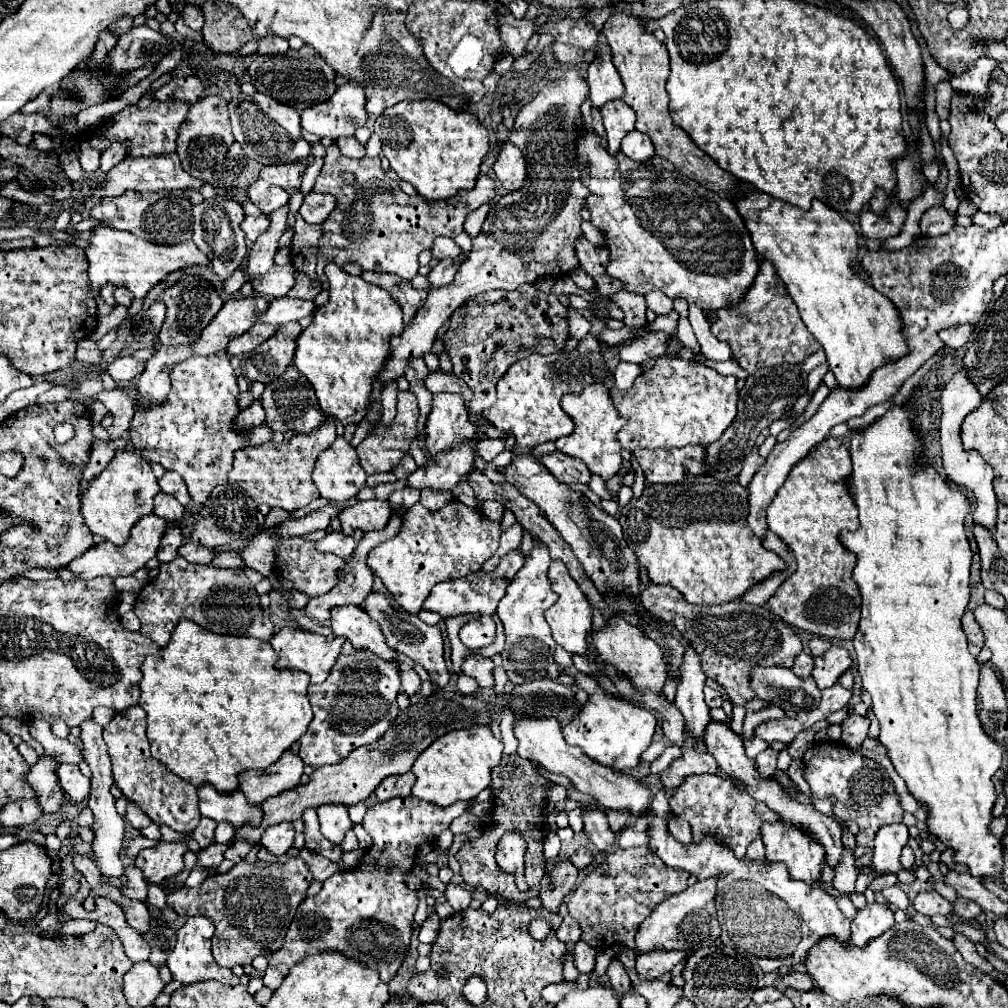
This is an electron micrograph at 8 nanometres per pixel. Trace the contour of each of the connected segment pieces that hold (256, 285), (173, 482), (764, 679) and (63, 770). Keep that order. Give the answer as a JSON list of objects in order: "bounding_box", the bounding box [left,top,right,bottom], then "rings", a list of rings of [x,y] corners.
[{"bounding_box":[252,264,294,298],"rings":[[[274,264],[264,276],[256,276],[252,280],[254,294],[268,296],[268,298],[286,296],[292,286],[294,286],[294,270],[290,264],[288,266]]]},{"bounding_box":[158,472,190,506],"rings":[[[166,472],[166,474],[158,480],[158,484],[160,484],[162,492],[176,496],[176,498],[178,498],[178,502],[180,502],[182,506],[186,506],[186,504],[190,502],[188,488],[186,488],[184,480],[180,480],[180,476],[178,476],[176,472]]]},{"bounding_box":[750,666,820,710],"rings":[[[756,666],[750,674],[750,690],[756,698],[782,710],[810,710],[820,704],[820,690],[816,682],[796,676],[790,668],[782,666]]]},{"bounding_box":[58,764,90,804],"rings":[[[60,764],[58,768],[58,780],[62,790],[68,794],[70,804],[80,804],[90,794],[90,780],[80,772],[76,764]]]}]

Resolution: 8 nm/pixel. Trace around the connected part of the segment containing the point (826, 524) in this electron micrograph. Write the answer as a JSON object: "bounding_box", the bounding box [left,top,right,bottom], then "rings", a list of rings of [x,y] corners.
{"bounding_box":[766,436,860,640],"rings":[[[828,436],[794,466],[766,510],[768,528],[794,548],[798,562],[798,570],[780,584],[768,606],[786,624],[830,640],[852,640],[860,620],[860,592],[850,578],[856,556],[848,554],[838,540],[840,530],[858,528],[856,504],[842,484],[850,470],[848,448],[840,438]]]}

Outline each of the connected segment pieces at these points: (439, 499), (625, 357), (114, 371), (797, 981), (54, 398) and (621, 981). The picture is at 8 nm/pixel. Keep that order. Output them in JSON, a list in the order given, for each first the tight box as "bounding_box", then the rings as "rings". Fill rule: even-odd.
[{"bounding_box":[422,490,452,510],"rings":[[[422,490],[422,498],[426,498],[426,508],[428,510],[440,510],[444,504],[452,500],[452,490],[448,492],[438,492],[438,490]]]},{"bounding_box":[620,332,670,364],"rings":[[[650,332],[642,338],[636,338],[620,348],[620,360],[622,362],[632,362],[632,364],[642,364],[650,358],[660,358],[664,356],[666,342],[670,340],[668,334],[664,332]]]},{"bounding_box":[106,356,144,384],"rings":[[[118,356],[106,364],[106,372],[118,384],[124,384],[124,382],[132,382],[136,376],[140,376],[140,372],[144,372],[144,364],[134,360],[132,356]]]},{"bounding_box":[782,972,814,992],"rings":[[[790,972],[782,980],[784,980],[784,986],[790,986],[790,988],[796,988],[796,990],[802,990],[802,992],[810,992],[814,988],[814,982],[808,974]]]},{"bounding_box":[37,385,69,404],"rings":[[[55,385],[49,391],[38,396],[37,403],[46,404],[46,403],[62,402],[67,400],[68,397],[69,397],[69,391],[67,391],[66,386]]]},{"bounding_box":[606,958,632,996],"rings":[[[612,958],[612,960],[610,960],[606,974],[608,974],[610,986],[616,990],[618,996],[624,996],[626,992],[632,990],[632,982],[630,982],[626,970],[624,970],[624,964],[622,964],[618,958]]]}]

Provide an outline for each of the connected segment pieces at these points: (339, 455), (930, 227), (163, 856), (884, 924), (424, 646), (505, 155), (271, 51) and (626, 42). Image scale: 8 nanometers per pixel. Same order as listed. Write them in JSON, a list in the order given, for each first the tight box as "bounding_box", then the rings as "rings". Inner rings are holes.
[{"bounding_box":[314,436,366,502],"rings":[[[338,436],[334,444],[318,456],[314,484],[318,486],[322,498],[338,502],[356,496],[364,488],[366,472],[358,462],[356,448],[342,436]]]},{"bounding_box":[920,204,956,236],"rings":[[[942,204],[926,210],[926,214],[920,220],[920,228],[924,236],[940,236],[950,232],[954,226],[956,226],[956,216],[948,212]]]},{"bounding_box":[136,840,188,884],"rings":[[[160,840],[154,848],[144,848],[136,856],[136,866],[152,884],[162,884],[166,878],[176,876],[184,868],[184,854],[188,852],[188,844],[180,842],[164,842]]]},{"bounding_box":[850,902,894,946],"rings":[[[868,902],[864,908],[858,910],[856,918],[852,920],[852,936],[850,942],[856,946],[864,946],[868,940],[884,934],[894,924],[894,914],[888,904]]]},{"bounding_box":[364,592,448,688],"rings":[[[370,592],[364,600],[364,612],[378,622],[388,646],[396,652],[404,652],[408,658],[412,658],[414,662],[422,664],[428,674],[430,680],[438,686],[444,688],[448,684],[448,670],[446,670],[446,662],[444,662],[444,646],[442,646],[442,632],[438,626],[428,626],[424,624],[416,614],[410,614],[406,610],[396,610],[392,606],[392,602],[380,594],[380,592]]]},{"bounding_box":[494,142,526,192],"rings":[[[512,142],[502,144],[502,150],[494,162],[494,174],[508,192],[522,188],[522,182],[526,178],[526,162],[518,146]]]},{"bounding_box":[256,36,288,56],"rings":[[[266,36],[260,40],[256,54],[260,56],[274,56],[274,54],[284,54],[288,50],[288,40],[280,40],[280,36]]]},{"bounding_box":[602,2,734,194],"rings":[[[614,2],[614,6],[612,6],[614,14],[610,14],[610,18],[606,20],[602,34],[606,36],[606,40],[612,48],[614,66],[618,68],[622,82],[626,86],[626,94],[622,100],[636,112],[636,118],[638,118],[636,130],[648,134],[656,148],[656,154],[670,160],[680,172],[684,172],[684,176],[696,180],[698,184],[706,186],[708,190],[732,194],[734,176],[730,172],[724,172],[706,152],[702,152],[696,146],[696,142],[692,142],[690,134],[684,132],[682,128],[678,128],[670,118],[670,108],[668,108],[670,98],[664,88],[668,72],[670,72],[666,44],[660,42],[652,32],[646,30],[646,22],[648,22],[646,18],[626,14],[618,8],[618,4],[622,4],[622,2]]]}]

